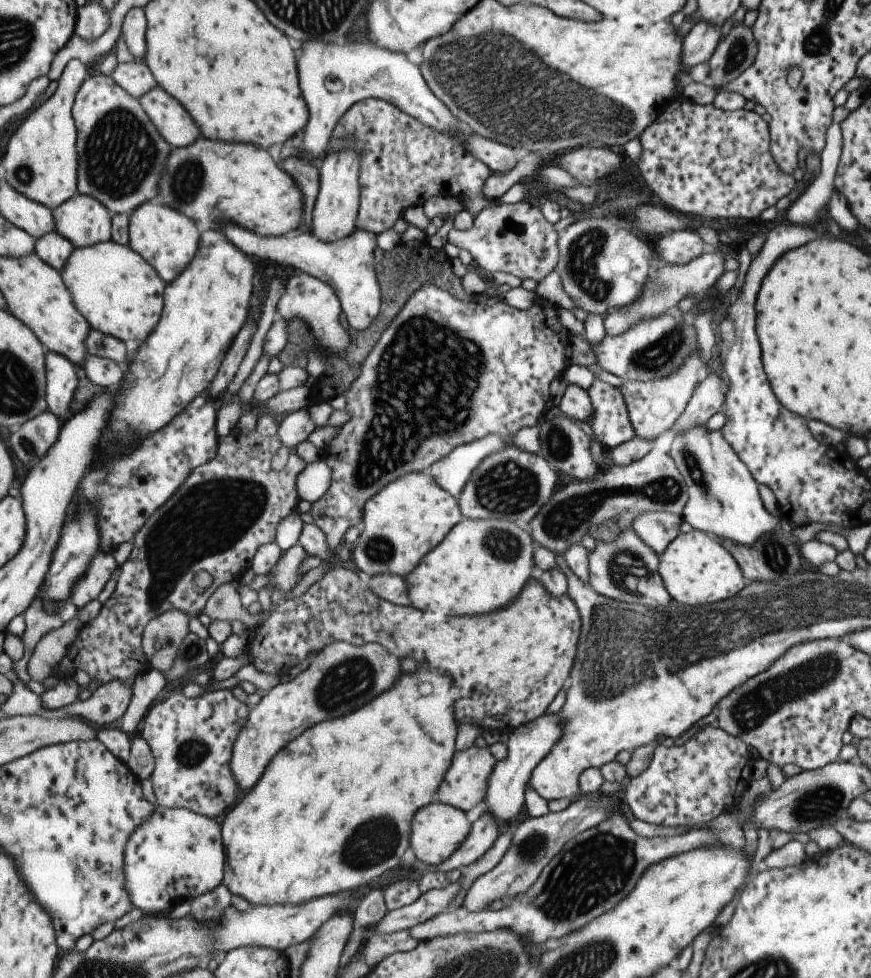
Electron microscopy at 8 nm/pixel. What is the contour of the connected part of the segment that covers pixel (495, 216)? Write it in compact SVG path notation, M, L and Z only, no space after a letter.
M521 199L515 204L495 202L483 207L472 217L467 230L449 228L446 242L467 250L475 264L487 272L509 272L520 281L531 278L538 283L554 270L557 237L552 224L541 215L538 204Z

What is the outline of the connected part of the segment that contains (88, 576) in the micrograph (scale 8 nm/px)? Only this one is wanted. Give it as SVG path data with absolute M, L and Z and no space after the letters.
M99 551L94 559L90 560L90 565L87 565L86 573L83 573L73 587L70 601L81 608L90 600L95 599L115 570L117 570L117 566L111 554Z

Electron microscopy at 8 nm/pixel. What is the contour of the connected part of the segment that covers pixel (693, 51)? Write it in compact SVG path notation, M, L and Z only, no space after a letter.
M699 19L684 36L682 65L689 70L693 65L705 62L719 42L719 27L709 21Z

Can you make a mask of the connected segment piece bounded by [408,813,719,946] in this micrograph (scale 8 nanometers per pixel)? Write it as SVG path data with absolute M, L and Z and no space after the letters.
M621 814L605 820L570 838L542 868L537 880L519 896L490 910L466 911L461 907L447 909L421 924L408 929L418 943L437 937L448 937L456 930L463 933L482 933L495 929L515 931L523 942L545 942L585 927L617 906L638 882L641 873L654 864L677 853L717 845L709 830L691 830L681 836L646 838L637 835Z

